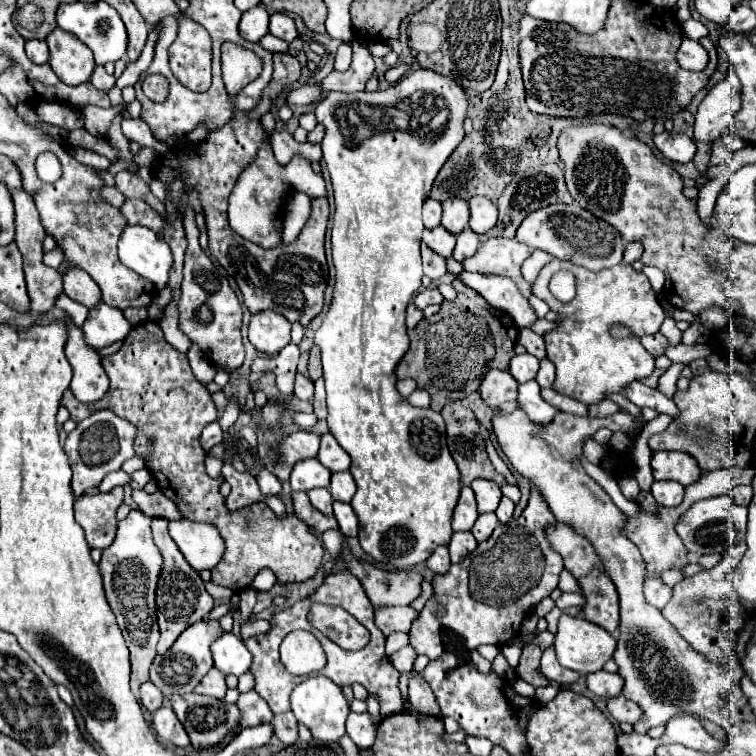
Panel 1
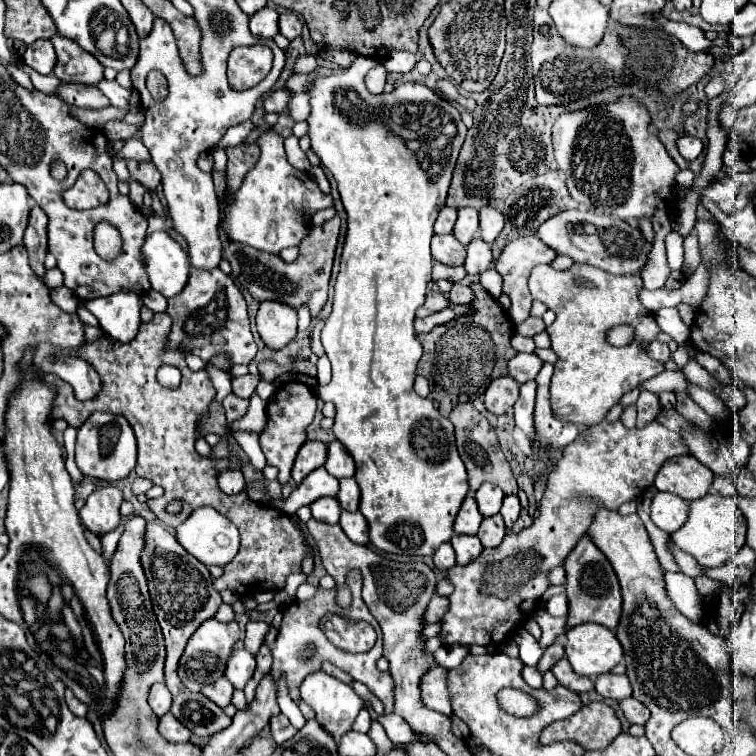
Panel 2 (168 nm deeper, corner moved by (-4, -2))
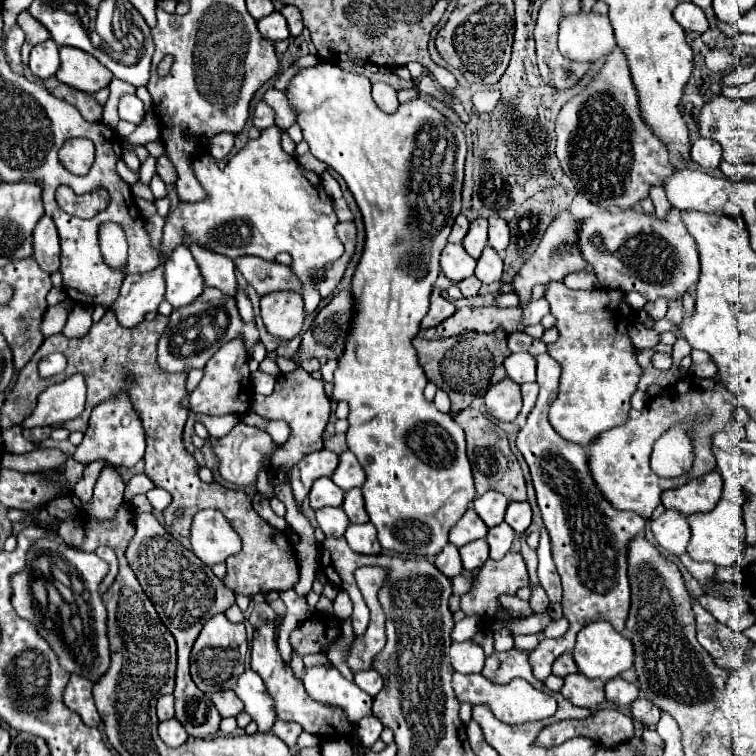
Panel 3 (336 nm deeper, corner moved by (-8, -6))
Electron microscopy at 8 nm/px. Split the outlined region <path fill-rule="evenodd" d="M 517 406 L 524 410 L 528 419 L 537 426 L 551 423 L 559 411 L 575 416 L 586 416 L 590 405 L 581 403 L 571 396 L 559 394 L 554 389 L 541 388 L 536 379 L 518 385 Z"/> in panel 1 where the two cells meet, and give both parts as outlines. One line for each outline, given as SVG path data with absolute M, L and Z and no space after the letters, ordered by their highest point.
M536 379L529 380L525 384L518 385L517 406L524 410L528 419L532 420L537 426L551 423L559 412L556 407L552 407L549 402L541 396L541 386Z
M541 388L541 396L546 402L549 402L552 407L562 412L568 412L575 416L586 416L590 405L581 403L579 400L573 399L571 396L559 394L554 389Z

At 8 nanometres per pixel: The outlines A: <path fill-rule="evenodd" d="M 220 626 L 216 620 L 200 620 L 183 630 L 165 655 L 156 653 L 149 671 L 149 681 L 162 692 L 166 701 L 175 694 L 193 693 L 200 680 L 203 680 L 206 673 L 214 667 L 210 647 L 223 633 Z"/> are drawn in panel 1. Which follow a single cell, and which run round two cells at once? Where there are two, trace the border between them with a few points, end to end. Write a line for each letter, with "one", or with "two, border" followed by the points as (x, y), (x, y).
A: one

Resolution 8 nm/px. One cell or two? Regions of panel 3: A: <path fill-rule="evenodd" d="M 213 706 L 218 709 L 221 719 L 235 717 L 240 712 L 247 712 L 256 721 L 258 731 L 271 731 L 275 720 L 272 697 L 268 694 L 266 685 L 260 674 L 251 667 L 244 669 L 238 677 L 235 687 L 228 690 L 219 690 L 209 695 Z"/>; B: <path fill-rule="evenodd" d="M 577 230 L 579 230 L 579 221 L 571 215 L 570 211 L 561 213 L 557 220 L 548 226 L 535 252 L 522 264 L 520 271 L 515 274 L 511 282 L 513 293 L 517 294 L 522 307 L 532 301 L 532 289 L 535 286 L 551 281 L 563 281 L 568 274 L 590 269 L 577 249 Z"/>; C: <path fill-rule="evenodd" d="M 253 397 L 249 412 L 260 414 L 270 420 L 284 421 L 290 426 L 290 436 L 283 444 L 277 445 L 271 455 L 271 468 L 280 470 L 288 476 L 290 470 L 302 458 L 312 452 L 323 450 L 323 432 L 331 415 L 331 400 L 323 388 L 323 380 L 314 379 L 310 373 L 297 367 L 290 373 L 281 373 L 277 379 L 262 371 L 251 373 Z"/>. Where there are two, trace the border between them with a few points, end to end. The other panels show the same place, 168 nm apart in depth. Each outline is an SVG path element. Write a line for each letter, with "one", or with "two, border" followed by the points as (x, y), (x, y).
A: two, border (233, 688), (235, 695), (243, 703), (244, 710)
B: one
C: two, border (276, 379), (273, 389), (268, 395), (254, 394)

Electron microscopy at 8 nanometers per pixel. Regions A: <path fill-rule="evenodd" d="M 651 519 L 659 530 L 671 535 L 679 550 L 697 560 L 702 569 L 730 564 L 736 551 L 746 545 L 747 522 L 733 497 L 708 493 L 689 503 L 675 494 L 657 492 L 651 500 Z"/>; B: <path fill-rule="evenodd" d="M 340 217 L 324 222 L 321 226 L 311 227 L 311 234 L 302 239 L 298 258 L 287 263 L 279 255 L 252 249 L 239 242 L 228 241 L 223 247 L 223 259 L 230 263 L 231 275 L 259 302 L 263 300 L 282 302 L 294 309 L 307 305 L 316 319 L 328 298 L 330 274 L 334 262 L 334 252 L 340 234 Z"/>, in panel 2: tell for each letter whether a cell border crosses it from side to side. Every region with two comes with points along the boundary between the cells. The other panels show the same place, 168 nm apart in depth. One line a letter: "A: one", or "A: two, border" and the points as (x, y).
A: two, border (689, 503), (687, 518), (684, 523), (674, 533), (670, 534)
B: one

